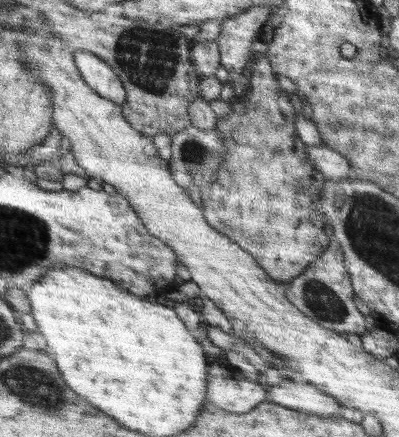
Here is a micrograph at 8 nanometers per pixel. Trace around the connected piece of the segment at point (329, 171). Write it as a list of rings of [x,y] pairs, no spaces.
[[[324,144],[319,147],[308,145],[309,162],[313,163],[317,171],[327,179],[341,181],[341,179],[357,179],[357,171],[351,167],[349,160],[340,155],[333,148]]]

